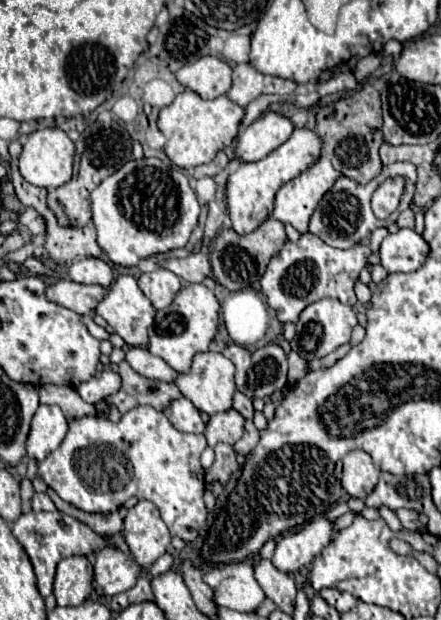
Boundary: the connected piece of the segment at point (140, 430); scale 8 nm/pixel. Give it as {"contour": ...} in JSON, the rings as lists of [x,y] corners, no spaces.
{"contour":[[[138,406],[138,408],[134,408],[134,410],[126,412],[126,414],[122,414],[120,422],[110,422],[110,420],[102,420],[102,418],[86,420],[86,418],[88,418],[88,416],[70,422],[68,434],[66,434],[66,438],[62,440],[62,444],[60,444],[52,454],[48,454],[48,456],[40,462],[38,474],[42,476],[42,480],[44,480],[52,490],[56,490],[56,494],[58,494],[62,500],[70,502],[72,506],[76,506],[76,508],[80,508],[80,510],[84,510],[84,512],[116,512],[116,510],[126,502],[128,496],[136,496],[138,500],[148,500],[148,502],[152,502],[152,504],[158,508],[160,518],[164,520],[164,524],[168,526],[168,530],[170,530],[172,536],[178,536],[178,538],[182,538],[184,542],[196,540],[196,538],[198,538],[198,532],[206,526],[206,518],[208,518],[208,510],[206,510],[204,498],[202,498],[204,488],[206,488],[206,484],[204,484],[204,468],[200,466],[200,454],[202,454],[202,450],[206,448],[206,438],[204,438],[204,434],[186,434],[186,432],[174,430],[174,426],[170,426],[168,418],[166,418],[160,410],[156,410],[156,408],[152,408],[152,406]]]}

